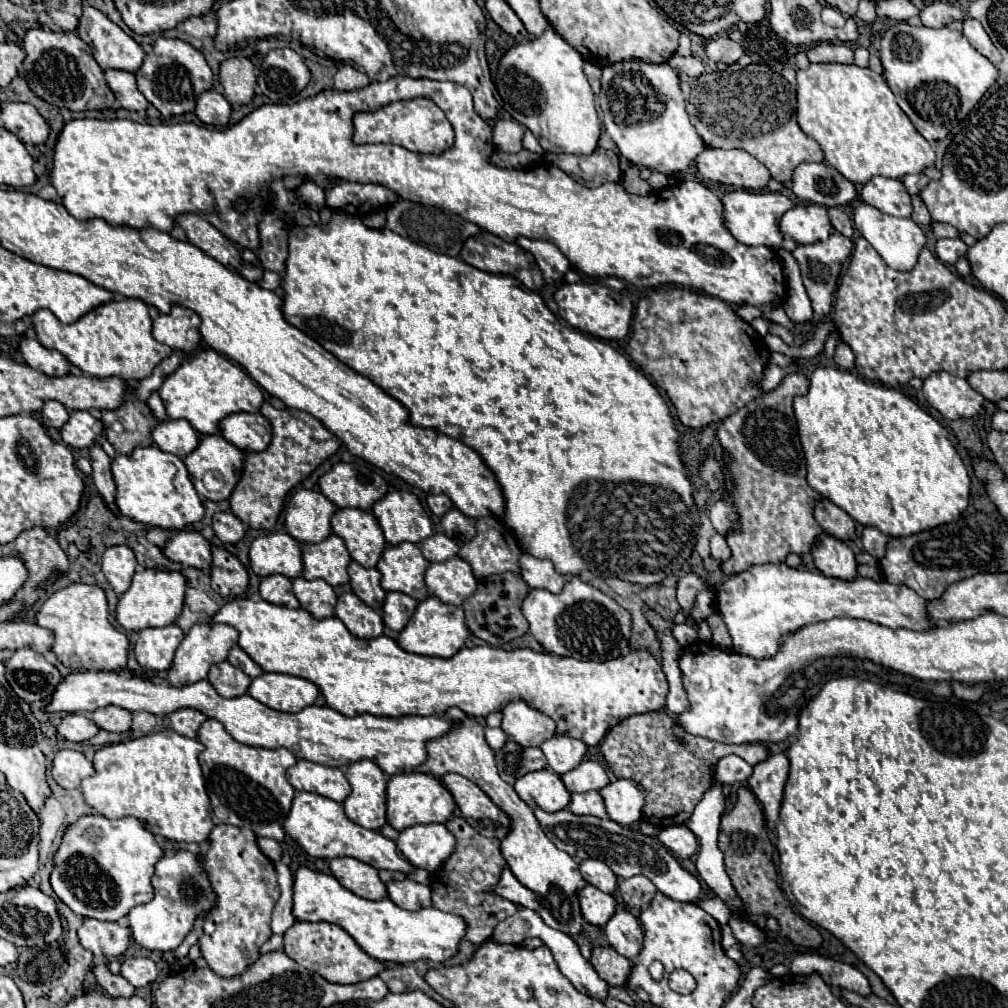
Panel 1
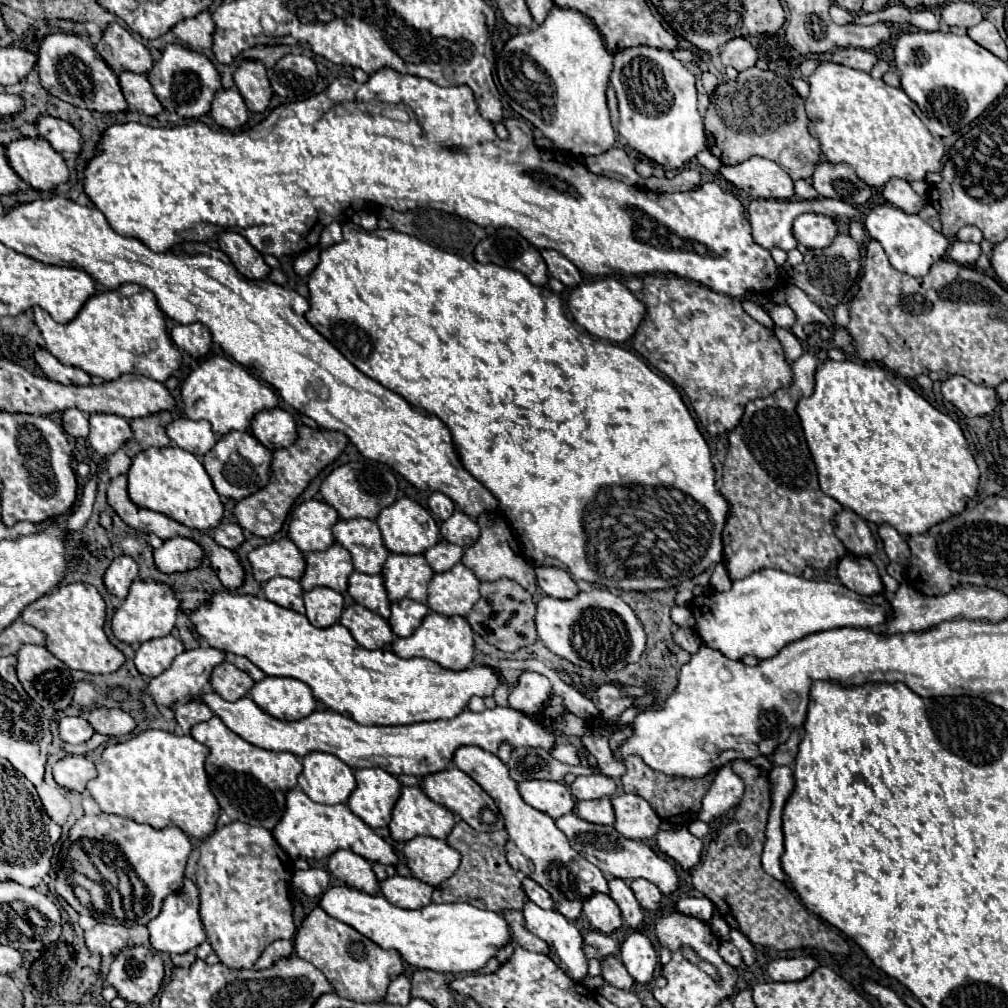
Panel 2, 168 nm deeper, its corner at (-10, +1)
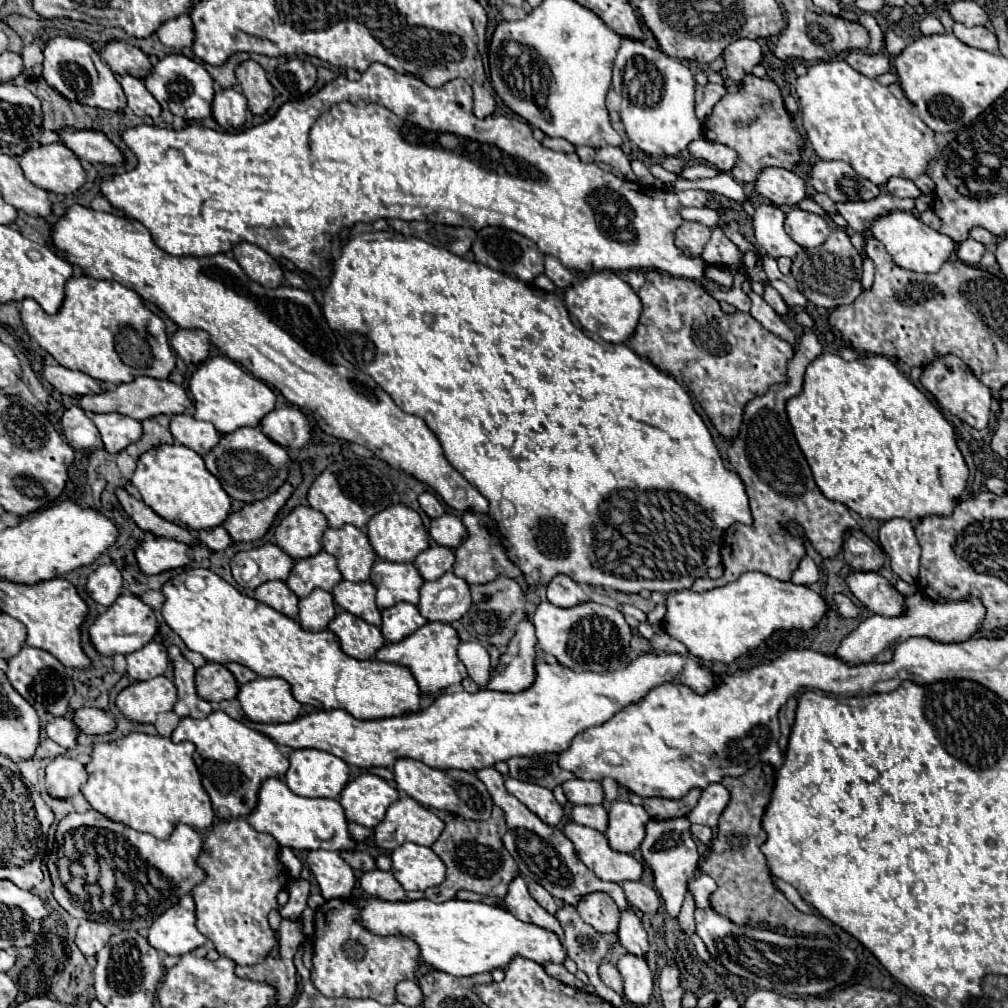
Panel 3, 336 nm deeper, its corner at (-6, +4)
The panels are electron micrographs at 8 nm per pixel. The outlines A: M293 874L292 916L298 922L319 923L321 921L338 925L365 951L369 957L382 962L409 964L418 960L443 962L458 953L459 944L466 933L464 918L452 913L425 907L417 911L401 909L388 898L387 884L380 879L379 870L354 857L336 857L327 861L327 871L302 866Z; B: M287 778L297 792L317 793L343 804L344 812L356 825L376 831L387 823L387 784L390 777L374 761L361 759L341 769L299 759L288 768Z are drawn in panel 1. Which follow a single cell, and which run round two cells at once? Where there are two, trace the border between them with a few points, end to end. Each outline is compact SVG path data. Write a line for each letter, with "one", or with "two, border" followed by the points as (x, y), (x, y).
A: two, border (327, 872), (333, 874), (347, 888), (363, 898), (372, 900), (387, 898)
B: two, border (344, 769), (344, 775), (351, 790), (343, 803)

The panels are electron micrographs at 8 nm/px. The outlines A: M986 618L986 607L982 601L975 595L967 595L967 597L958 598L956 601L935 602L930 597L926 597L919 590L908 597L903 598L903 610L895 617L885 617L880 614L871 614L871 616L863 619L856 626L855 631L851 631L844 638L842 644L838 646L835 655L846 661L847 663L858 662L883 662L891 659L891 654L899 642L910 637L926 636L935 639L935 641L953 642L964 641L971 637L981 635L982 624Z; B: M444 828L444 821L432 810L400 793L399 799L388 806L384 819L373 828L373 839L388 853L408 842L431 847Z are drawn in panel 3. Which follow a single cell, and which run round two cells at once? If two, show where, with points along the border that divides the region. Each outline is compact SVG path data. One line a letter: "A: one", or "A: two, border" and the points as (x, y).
A: one
B: one

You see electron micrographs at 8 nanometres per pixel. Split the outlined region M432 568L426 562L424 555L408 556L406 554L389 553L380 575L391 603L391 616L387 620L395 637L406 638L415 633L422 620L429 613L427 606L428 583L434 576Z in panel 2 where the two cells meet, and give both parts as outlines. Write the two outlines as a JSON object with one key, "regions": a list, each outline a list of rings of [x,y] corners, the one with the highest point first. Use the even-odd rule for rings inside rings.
{"regions":[[[[389,553],[380,571],[390,603],[404,598],[427,603],[428,583],[434,573],[422,554]]],[[[404,598],[398,602],[391,603],[391,616],[387,620],[395,637],[406,638],[415,633],[422,620],[429,613],[427,603],[414,602]]]]}

